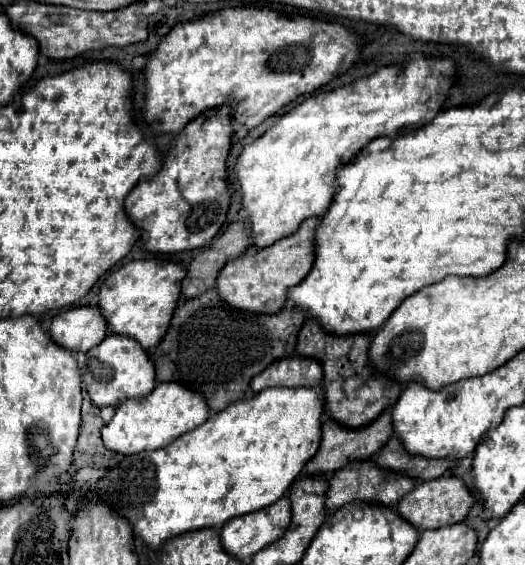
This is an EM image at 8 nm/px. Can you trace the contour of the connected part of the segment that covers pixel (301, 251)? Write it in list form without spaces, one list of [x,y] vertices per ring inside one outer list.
[[[320,217],[306,219],[294,235],[280,239],[270,247],[250,249],[240,257],[230,259],[216,281],[216,291],[220,297],[228,305],[242,311],[278,313],[286,303],[288,287],[300,283],[300,279],[304,279],[304,275],[312,269],[312,235],[316,233],[316,223],[320,223]]]

